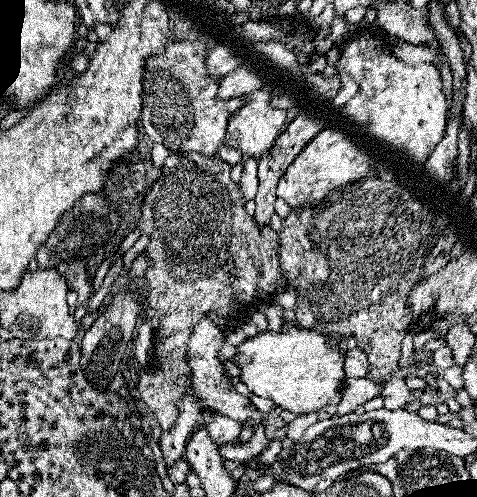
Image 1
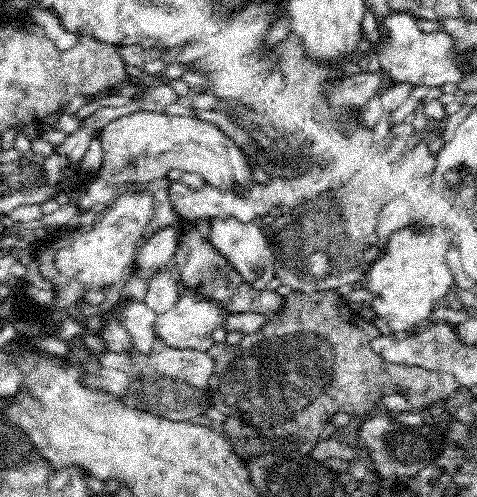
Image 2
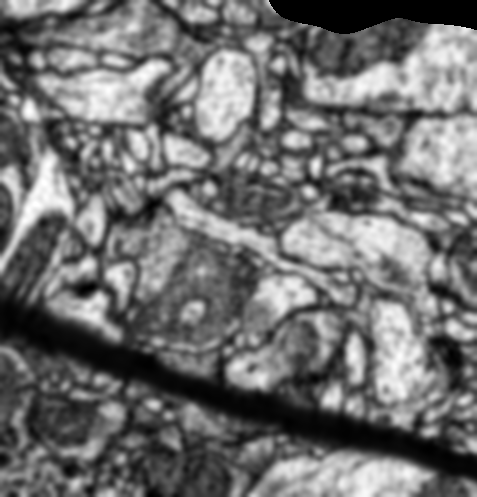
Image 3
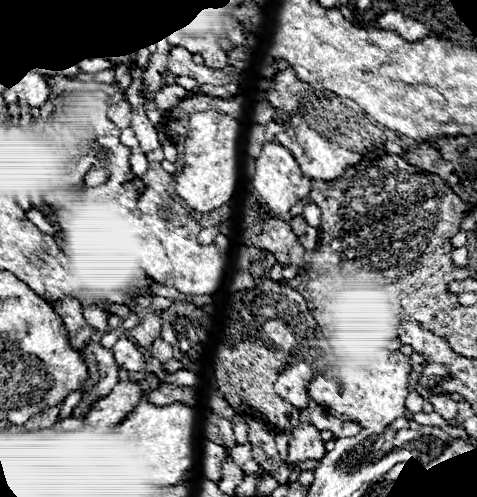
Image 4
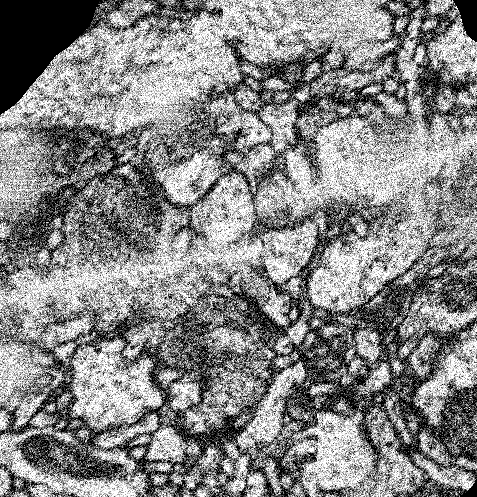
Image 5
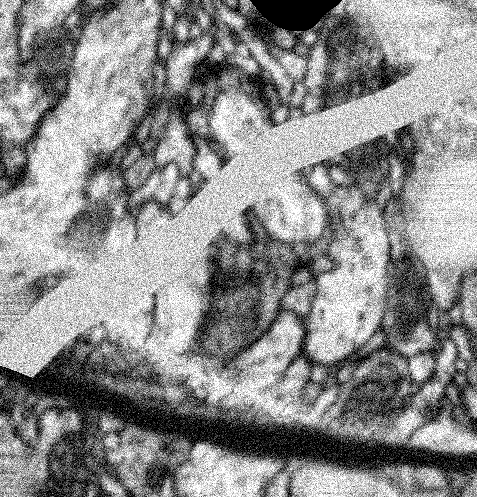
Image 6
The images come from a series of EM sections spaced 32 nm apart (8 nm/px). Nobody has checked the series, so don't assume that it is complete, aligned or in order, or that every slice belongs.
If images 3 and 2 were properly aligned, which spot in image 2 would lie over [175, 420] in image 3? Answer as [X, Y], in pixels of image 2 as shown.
[323, 429]

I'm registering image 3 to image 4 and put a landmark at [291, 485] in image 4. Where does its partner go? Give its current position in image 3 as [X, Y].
[80, 172]

